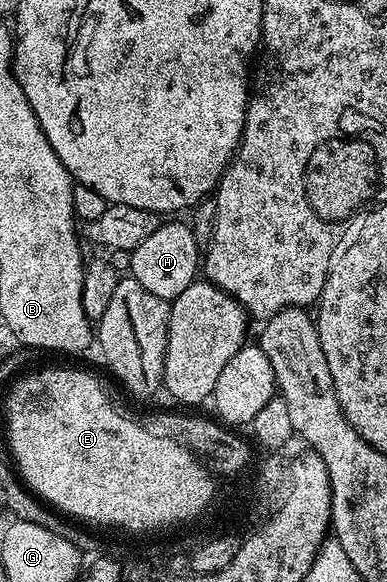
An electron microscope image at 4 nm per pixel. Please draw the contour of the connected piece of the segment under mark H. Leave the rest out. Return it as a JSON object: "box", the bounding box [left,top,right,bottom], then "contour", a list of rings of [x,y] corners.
{"box":[128,219,200,303],"contour":[[[182,219],[167,220],[170,221],[167,225],[166,222],[159,224],[158,229],[152,231],[152,235],[148,235],[148,239],[144,239],[144,243],[140,243],[140,247],[136,247],[131,253],[128,268],[129,276],[134,277],[140,287],[152,291],[152,295],[164,299],[167,303],[175,301],[180,291],[191,285],[200,273],[198,240],[194,237],[193,228],[187,222],[185,225],[178,220]]]}

